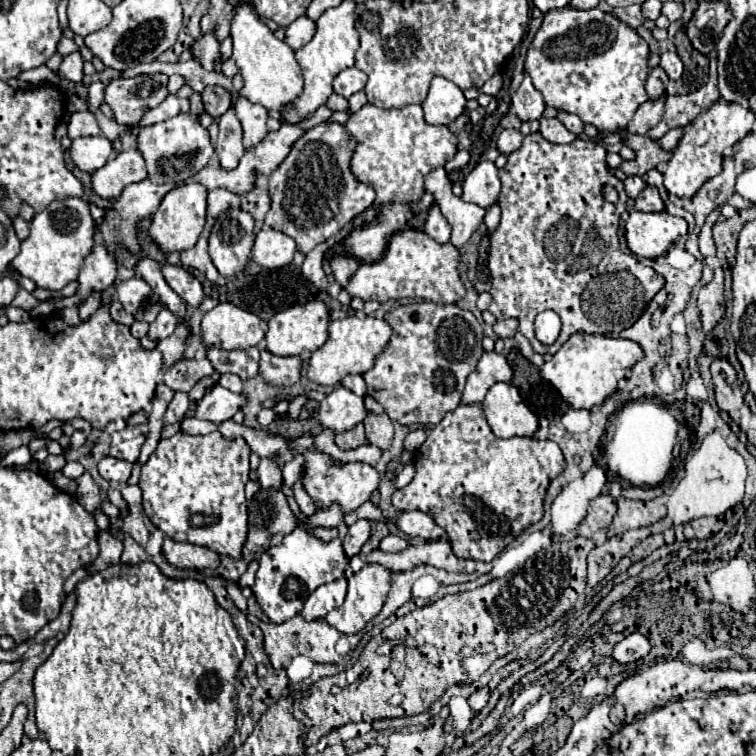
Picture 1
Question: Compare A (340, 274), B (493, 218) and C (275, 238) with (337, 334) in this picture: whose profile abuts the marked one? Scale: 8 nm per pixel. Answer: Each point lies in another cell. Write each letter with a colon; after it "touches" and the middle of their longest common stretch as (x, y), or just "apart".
A: apart
B: apart
C: apart

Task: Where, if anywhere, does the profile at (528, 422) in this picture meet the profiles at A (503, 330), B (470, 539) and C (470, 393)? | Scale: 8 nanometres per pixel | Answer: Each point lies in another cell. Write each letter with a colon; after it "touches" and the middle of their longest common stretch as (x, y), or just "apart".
A: apart
B: touches (494, 433)
C: touches (492, 385)

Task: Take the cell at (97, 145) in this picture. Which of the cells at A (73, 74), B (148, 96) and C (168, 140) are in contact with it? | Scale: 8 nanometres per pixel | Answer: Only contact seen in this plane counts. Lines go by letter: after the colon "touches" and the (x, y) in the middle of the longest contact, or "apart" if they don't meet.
A: apart
B: apart
C: apart

